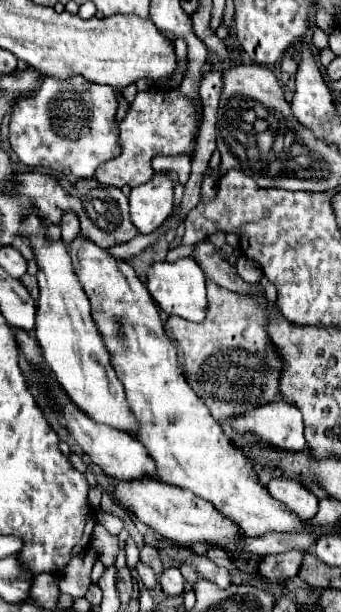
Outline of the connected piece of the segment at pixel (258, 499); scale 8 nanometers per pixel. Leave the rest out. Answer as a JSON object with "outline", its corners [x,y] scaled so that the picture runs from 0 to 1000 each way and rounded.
{"outline":[[[232,384],[208,404],[226,404],[226,453],[267,492],[267,515],[290,534],[290,544],[308,557],[314,574],[326,577],[326,596],[343,606],[343,616],[367,629],[372,658],[402,685],[402,711],[390,711],[419,730],[431,730],[437,743],[460,757],[460,773],[478,789],[519,792],[531,799],[566,802],[578,812],[625,822],[648,842],[683,848],[701,868],[718,874],[777,874],[795,868],[818,871],[865,871],[894,861],[836,825],[812,822],[789,802],[754,786],[742,770],[742,757],[683,727],[672,714],[648,701],[648,694],[613,678],[601,658],[566,642],[554,626],[537,616],[537,606],[519,593],[513,567],[501,564],[496,551],[484,547],[478,525],[466,518],[466,505],[449,495],[431,469],[408,459],[396,443],[355,423],[326,420],[308,407],[284,404],[279,397],[255,394]]]}

